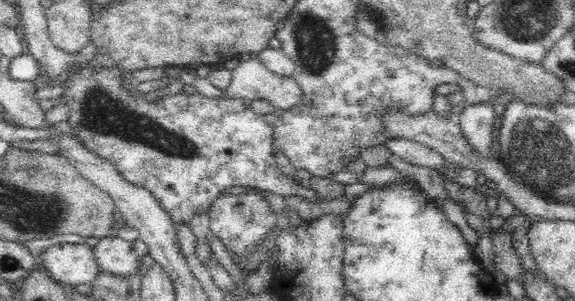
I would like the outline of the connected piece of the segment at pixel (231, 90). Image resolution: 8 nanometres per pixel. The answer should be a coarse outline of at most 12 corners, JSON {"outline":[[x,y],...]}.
{"outline":[[256,56],[232,70],[223,97],[265,99],[280,112],[307,102],[293,77]]}

